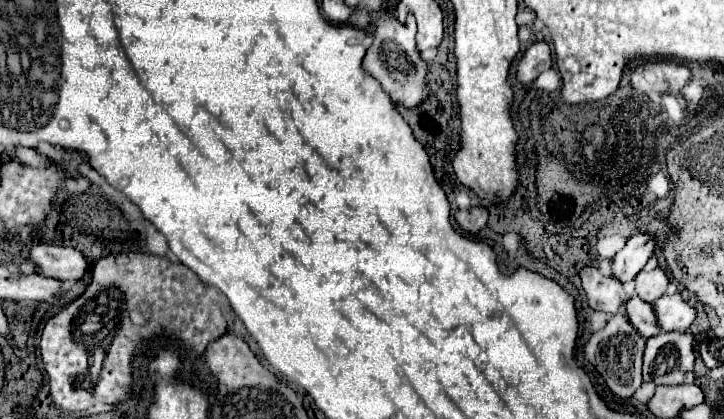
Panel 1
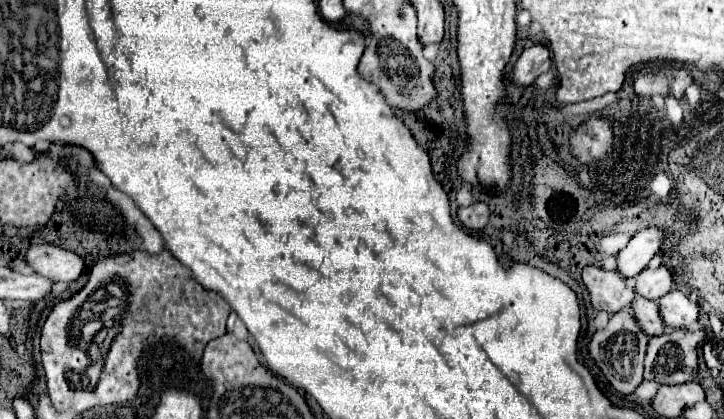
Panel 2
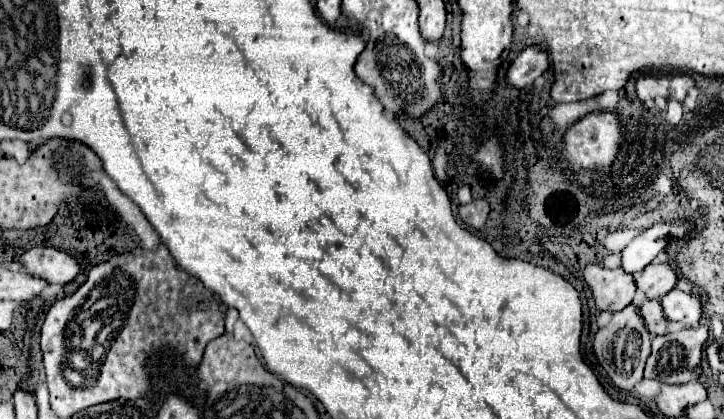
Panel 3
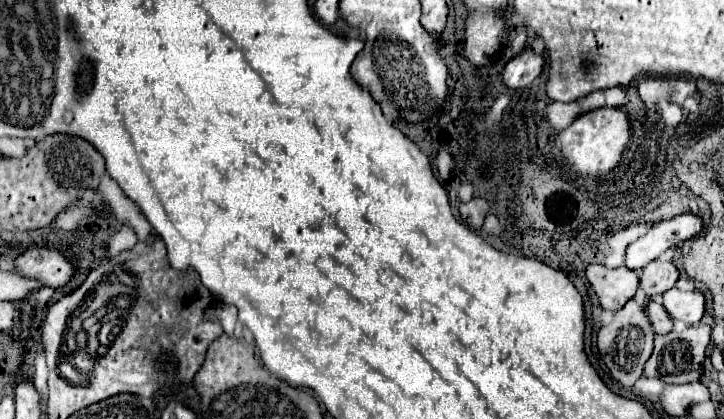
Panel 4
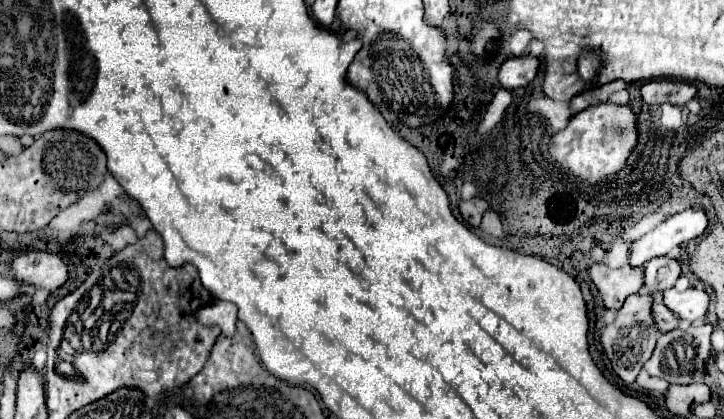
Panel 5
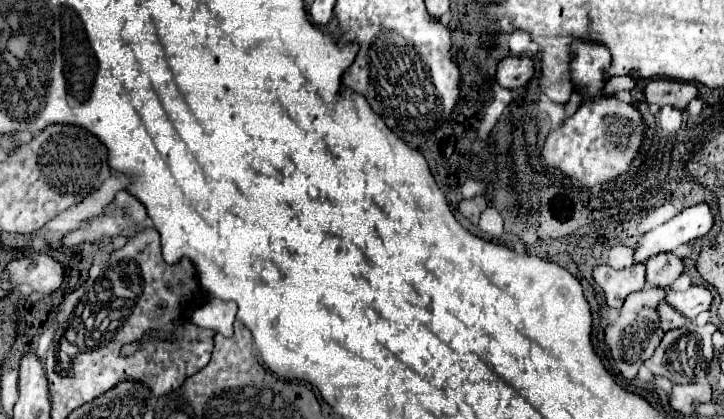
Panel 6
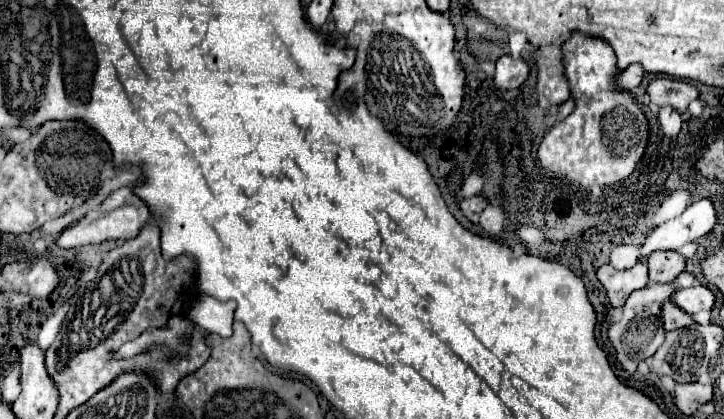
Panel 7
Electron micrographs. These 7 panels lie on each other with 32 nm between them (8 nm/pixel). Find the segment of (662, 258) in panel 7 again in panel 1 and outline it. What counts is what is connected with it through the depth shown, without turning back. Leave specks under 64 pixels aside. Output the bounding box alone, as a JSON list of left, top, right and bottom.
[634,268,670,304]

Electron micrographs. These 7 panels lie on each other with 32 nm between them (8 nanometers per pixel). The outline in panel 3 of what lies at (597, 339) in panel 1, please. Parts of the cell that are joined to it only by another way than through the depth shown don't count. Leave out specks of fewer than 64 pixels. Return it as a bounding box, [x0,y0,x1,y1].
[592,304,652,392]

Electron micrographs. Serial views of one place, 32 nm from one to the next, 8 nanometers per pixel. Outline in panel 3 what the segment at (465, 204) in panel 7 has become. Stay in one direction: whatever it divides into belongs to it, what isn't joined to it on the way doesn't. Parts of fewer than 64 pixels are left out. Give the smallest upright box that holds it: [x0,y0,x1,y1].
[458,200,490,230]

